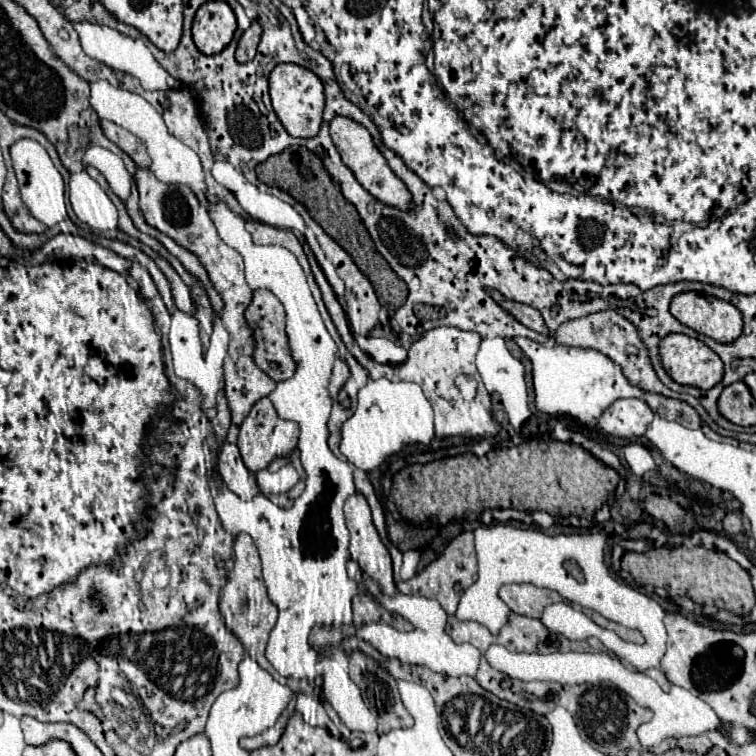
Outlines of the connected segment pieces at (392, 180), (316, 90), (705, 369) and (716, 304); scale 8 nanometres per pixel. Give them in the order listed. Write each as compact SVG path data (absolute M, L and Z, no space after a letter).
M339 114L329 122L329 134L331 134L345 166L349 166L349 170L355 174L355 178L361 182L361 186L369 194L373 194L377 200L381 200L385 204L391 204L391 206L397 206L397 208L411 208L411 194L407 192L405 184L391 172L383 154L377 150L369 130L363 124L355 122L353 118L347 118L347 116Z
M277 64L269 76L269 94L273 100L275 114L287 128L291 136L297 138L311 138L317 134L321 122L323 122L323 84L315 72L309 68L303 68L299 64Z
M669 334L659 344L659 354L667 374L679 382L709 390L723 380L721 358L701 340L685 334Z
M679 292L673 296L669 310L681 324L717 342L733 342L743 330L741 312L731 302L715 296Z

